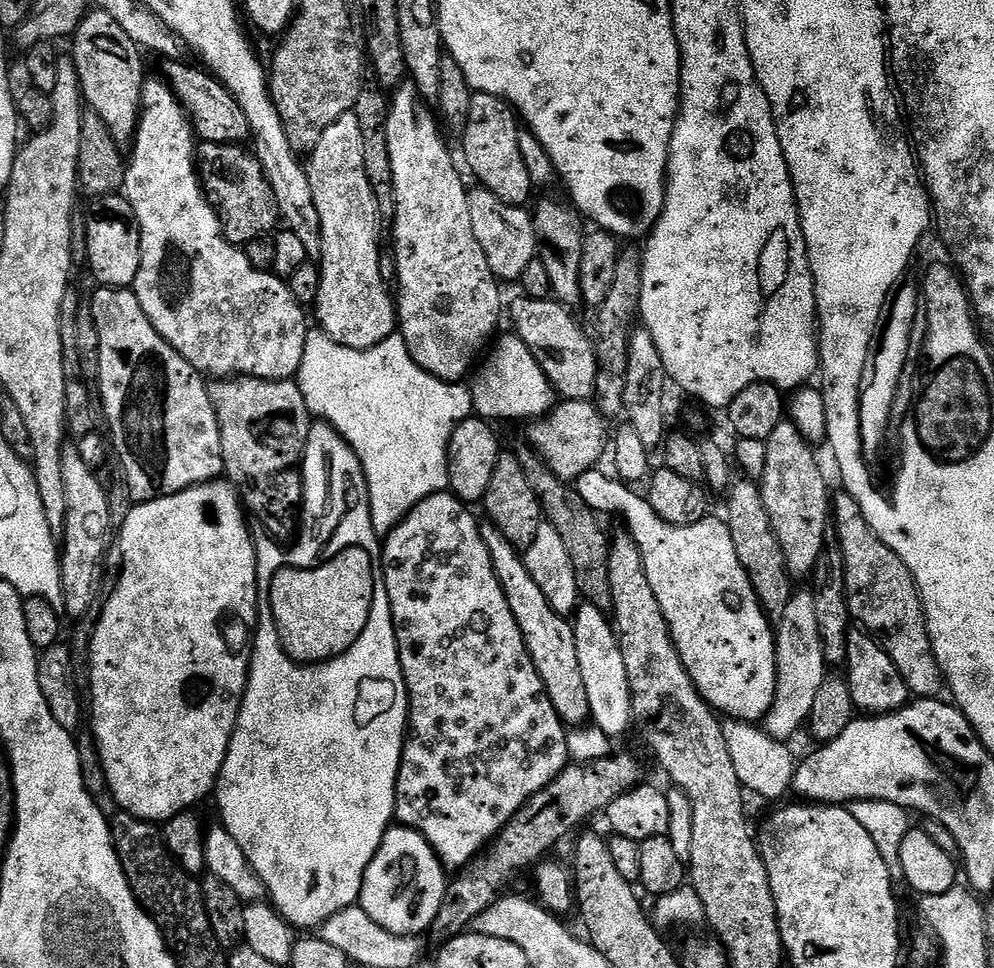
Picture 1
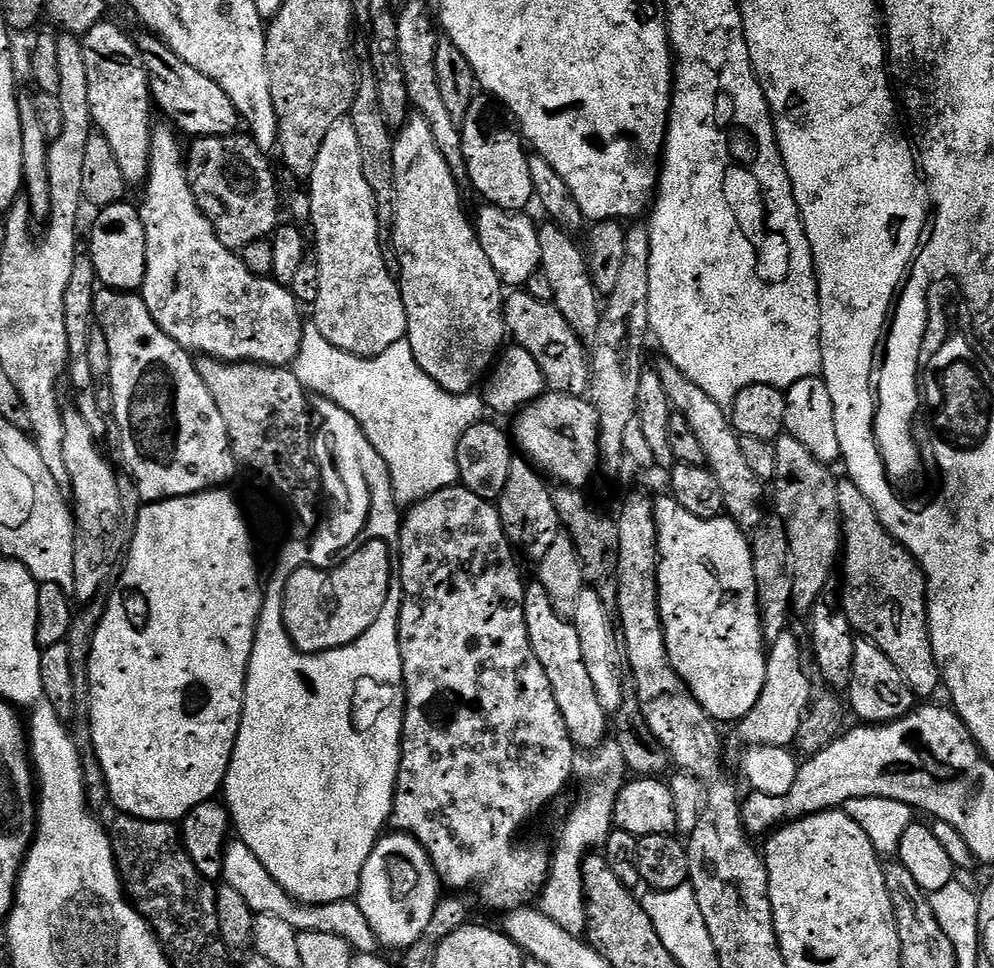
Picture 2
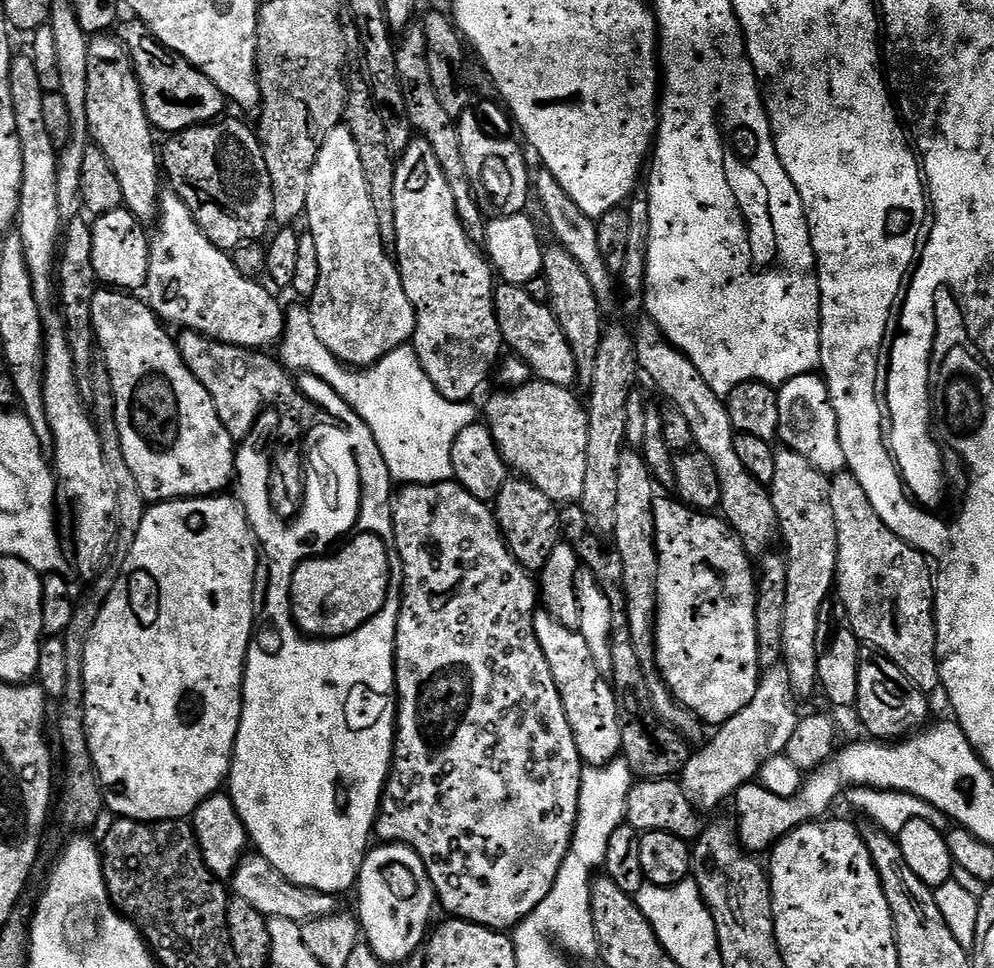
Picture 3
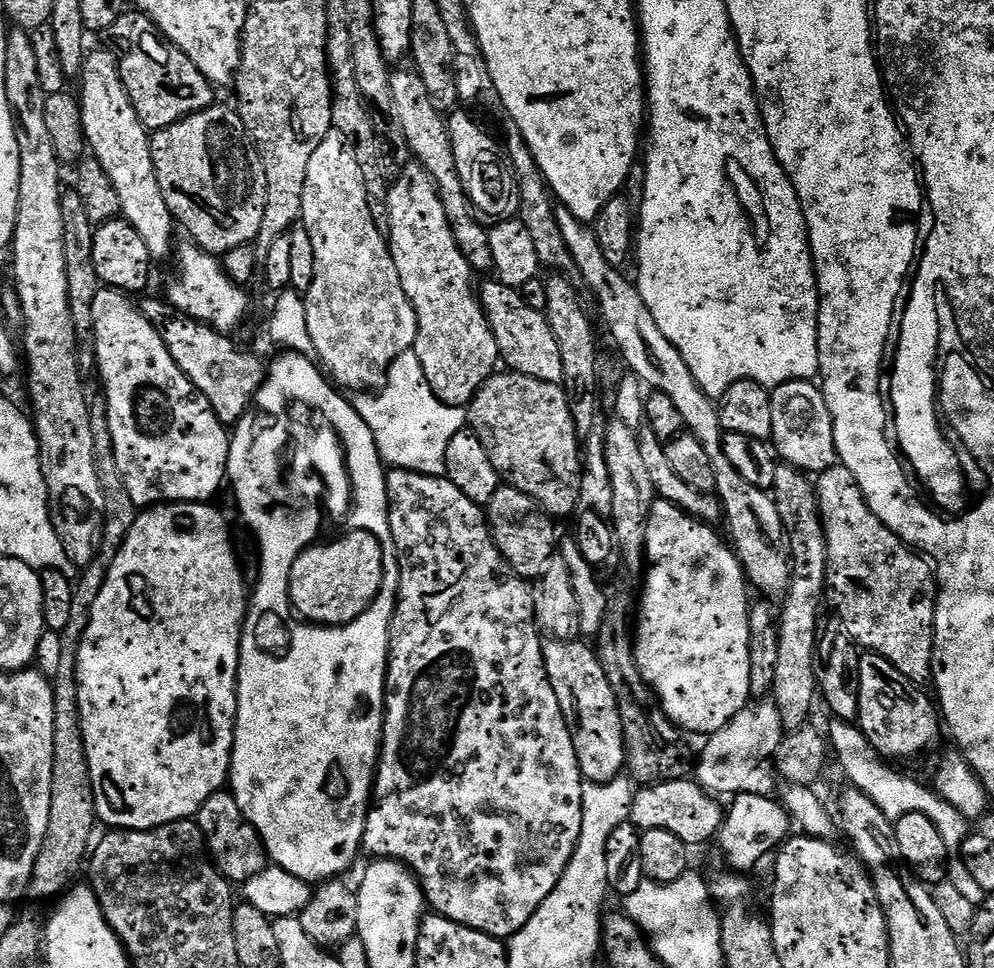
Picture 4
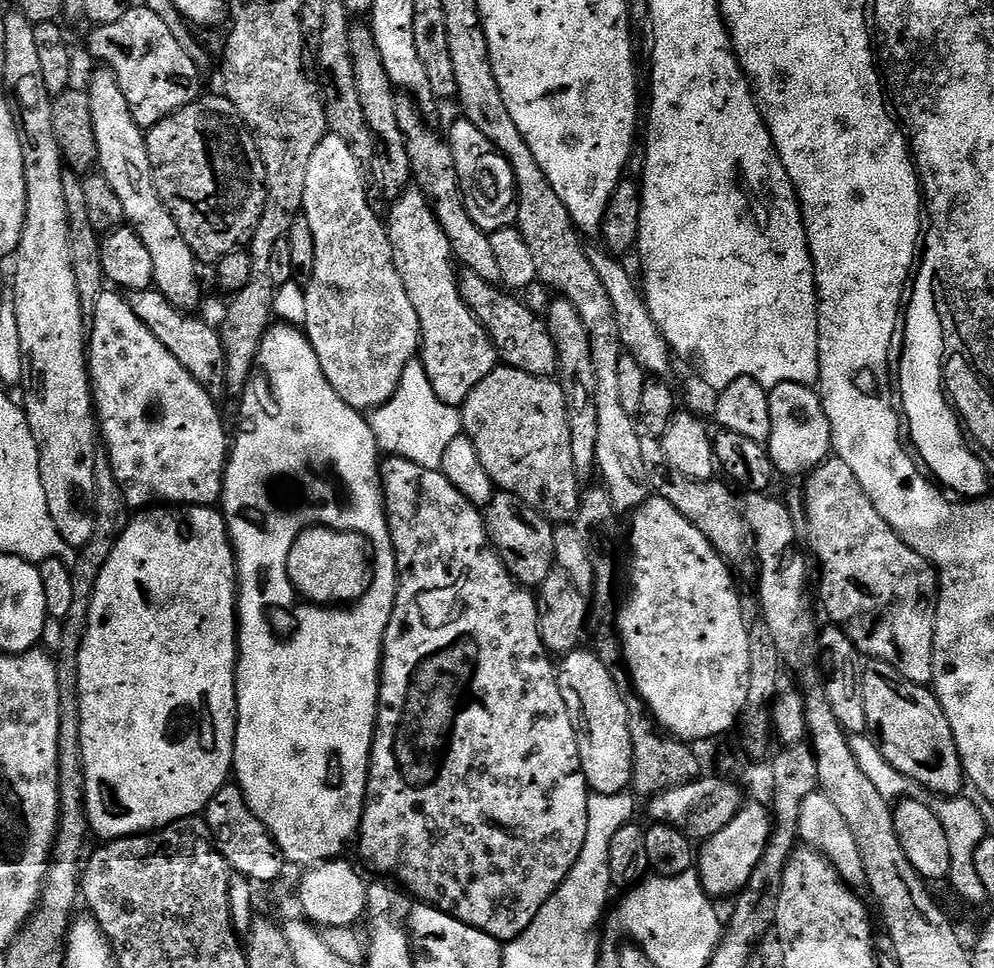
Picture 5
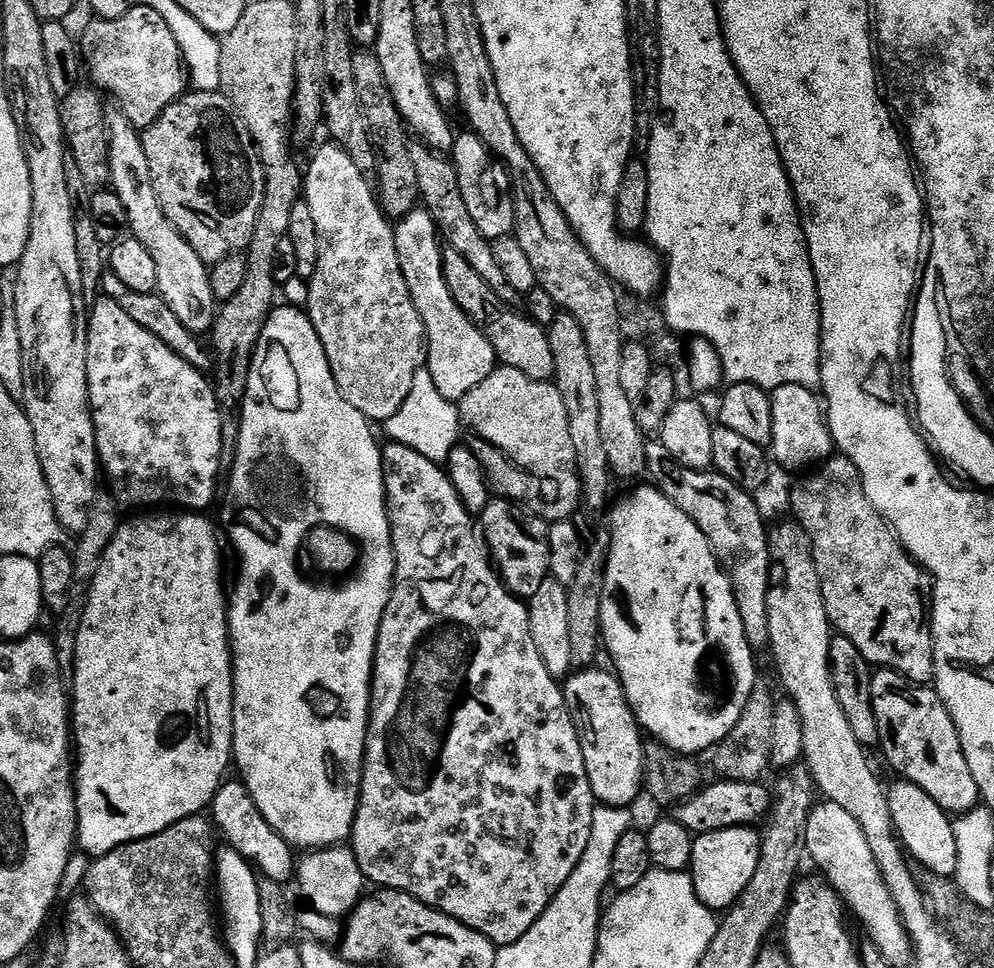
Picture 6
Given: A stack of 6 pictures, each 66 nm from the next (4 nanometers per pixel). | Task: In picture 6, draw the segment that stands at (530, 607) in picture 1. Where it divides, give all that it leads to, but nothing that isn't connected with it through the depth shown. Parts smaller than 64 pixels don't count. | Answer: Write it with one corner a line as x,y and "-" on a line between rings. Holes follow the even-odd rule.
593,666
583,670
573,671
573,676
566,683
566,699
569,705
576,706
580,703
580,712
578,708
578,731
580,733
580,745
582,746
582,758
586,762
586,774
590,778
590,790
596,795
597,801
605,808
626,808
631,809
632,803
644,792
644,746
646,743
645,737
642,735
642,729
639,722
636,721
636,716
632,712
632,707
628,704
628,699
624,693
623,686
620,685
620,678
615,671
607,670
603,672
600,666

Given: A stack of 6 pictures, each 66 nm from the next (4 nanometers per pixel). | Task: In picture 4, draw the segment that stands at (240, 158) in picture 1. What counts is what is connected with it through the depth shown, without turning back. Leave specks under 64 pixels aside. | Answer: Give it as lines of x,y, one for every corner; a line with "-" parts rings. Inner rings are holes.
220,102
213,103
212,107
198,114
190,114
170,126
155,129
150,139
162,198
166,198
166,206
172,211
175,223
179,227
181,224
192,235
189,237
197,247
220,258
234,250
234,246
251,244
259,237
268,201
266,166
235,107
223,108

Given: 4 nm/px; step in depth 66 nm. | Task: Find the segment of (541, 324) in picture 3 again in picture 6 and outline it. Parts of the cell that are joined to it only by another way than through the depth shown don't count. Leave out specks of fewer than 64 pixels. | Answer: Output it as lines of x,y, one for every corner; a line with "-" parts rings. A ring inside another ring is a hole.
444,248
442,270
446,286
450,286
450,294
454,294
454,302
458,302
460,309
476,323
478,330
486,334
490,346
494,346
497,361
503,367
522,370
522,374
535,380
551,381
554,377
554,353
550,351
547,331
523,311
500,301
498,294
482,282
480,275
470,267
466,258
462,258
462,254
458,254
458,250

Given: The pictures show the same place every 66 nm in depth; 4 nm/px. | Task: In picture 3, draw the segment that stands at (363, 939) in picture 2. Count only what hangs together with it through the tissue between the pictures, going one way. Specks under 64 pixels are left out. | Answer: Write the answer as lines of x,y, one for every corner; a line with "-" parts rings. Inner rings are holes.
259,854
249,855
241,863
235,874
230,877
230,888
235,896
246,898
246,902
250,902
250,906
254,906
254,910
258,910
263,916
290,918
301,926
310,920
320,920
323,916
335,916
338,912
337,897
333,893
310,890
290,882

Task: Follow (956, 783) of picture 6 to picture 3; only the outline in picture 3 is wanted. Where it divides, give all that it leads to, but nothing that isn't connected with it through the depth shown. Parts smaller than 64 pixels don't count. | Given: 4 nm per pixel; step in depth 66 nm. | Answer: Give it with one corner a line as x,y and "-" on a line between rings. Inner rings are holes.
865,655
858,670
858,698
854,711
860,717
863,731
880,742
895,742
929,723
929,697
912,683
906,674
887,656

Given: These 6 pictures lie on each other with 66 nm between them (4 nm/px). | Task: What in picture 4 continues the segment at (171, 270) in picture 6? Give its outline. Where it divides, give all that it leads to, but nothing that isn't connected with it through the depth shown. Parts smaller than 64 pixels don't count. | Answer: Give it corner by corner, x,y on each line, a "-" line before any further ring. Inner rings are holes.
112,50
89,51
82,69
83,80
84,89
78,92
78,96
83,112
82,124
87,147
114,182
118,198
122,198
120,211
123,219
128,220
138,230
138,234
142,234
146,250
150,250
153,258
168,255
171,257
174,252
174,217
166,206
166,198
162,198
162,186
156,177
152,157
150,132
140,121
128,87
124,85
123,74
120,72
120,57

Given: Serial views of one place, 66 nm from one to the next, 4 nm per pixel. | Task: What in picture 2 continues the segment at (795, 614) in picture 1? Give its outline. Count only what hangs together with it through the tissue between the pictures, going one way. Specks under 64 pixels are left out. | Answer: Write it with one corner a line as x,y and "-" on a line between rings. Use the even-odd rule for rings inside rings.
789,630
782,633
777,640
771,641
767,649
768,666
766,682
754,710
746,714
735,725
736,736
744,746
782,747
795,745
798,726
802,726
802,718
808,713
814,699
812,680
804,669
804,652
800,649
800,640

